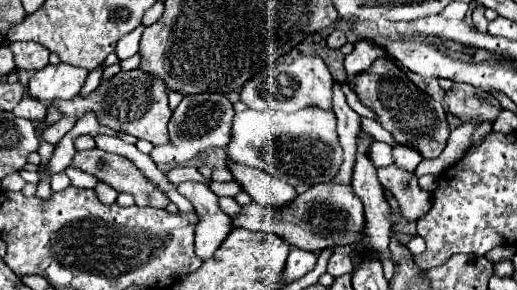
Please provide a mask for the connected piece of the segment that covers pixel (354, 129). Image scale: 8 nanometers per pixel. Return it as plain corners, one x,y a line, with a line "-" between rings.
333,77
333,113
337,115
337,133
341,139
341,147
345,151
343,165
339,175
333,179
333,183
351,183
351,171
355,161
355,151
359,143
359,125
361,117
347,105
345,93
341,91
341,81

